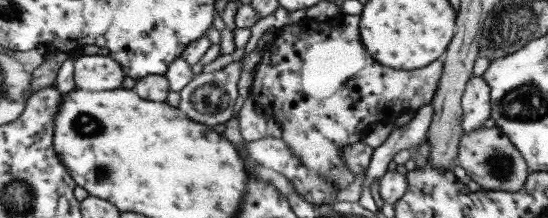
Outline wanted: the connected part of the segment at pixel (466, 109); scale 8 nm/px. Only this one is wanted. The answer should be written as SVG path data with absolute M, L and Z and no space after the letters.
M471 76L465 83L461 100L460 130L463 134L482 127L490 115L489 87L482 76Z

